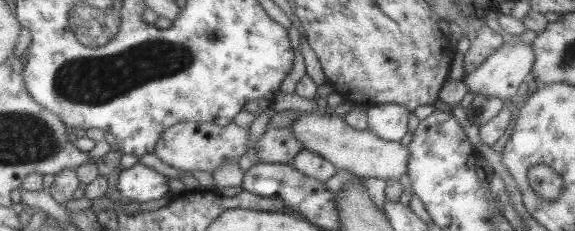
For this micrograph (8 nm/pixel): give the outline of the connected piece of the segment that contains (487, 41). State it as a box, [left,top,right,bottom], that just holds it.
[463,26,504,74]

